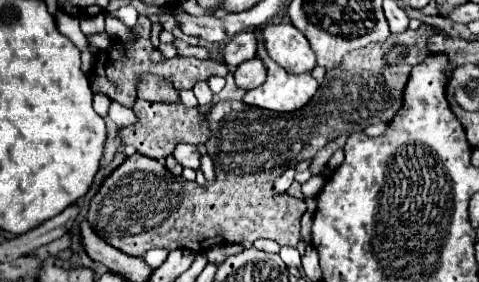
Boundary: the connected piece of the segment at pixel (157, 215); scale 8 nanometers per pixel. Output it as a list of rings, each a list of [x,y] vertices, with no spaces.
[[[424,23],[416,31],[406,29],[400,35],[390,35],[382,43],[372,43],[360,51],[348,53],[336,69],[326,71],[324,83],[320,85],[316,95],[294,113],[276,113],[246,105],[242,101],[216,103],[206,111],[206,125],[210,129],[210,139],[206,141],[206,147],[210,157],[214,159],[214,181],[206,181],[204,187],[188,185],[184,177],[172,177],[164,163],[134,153],[102,181],[100,189],[90,199],[88,223],[108,245],[132,257],[142,257],[148,249],[156,247],[168,251],[188,249],[192,253],[204,253],[206,249],[220,243],[252,243],[260,237],[274,239],[278,245],[296,247],[300,239],[300,219],[306,211],[306,203],[288,193],[276,193],[276,177],[296,163],[314,157],[314,153],[320,151],[330,139],[350,135],[352,131],[364,131],[372,123],[386,123],[388,119],[392,119],[392,115],[400,109],[402,89],[408,81],[410,69],[416,63],[422,63],[422,59],[430,53],[426,41],[432,33],[432,27]]]

